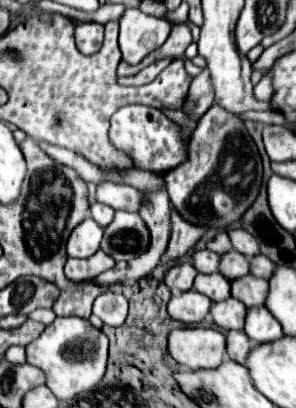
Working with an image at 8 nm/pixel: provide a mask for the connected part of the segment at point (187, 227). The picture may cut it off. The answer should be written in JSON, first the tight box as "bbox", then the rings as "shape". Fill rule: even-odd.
{"bbox":[164,207,204,259],"shape":[[[172,207],[172,233],[170,233],[170,247],[166,249],[164,259],[178,259],[186,251],[194,247],[194,243],[204,235],[204,227],[192,225],[180,217],[180,213]]]}

